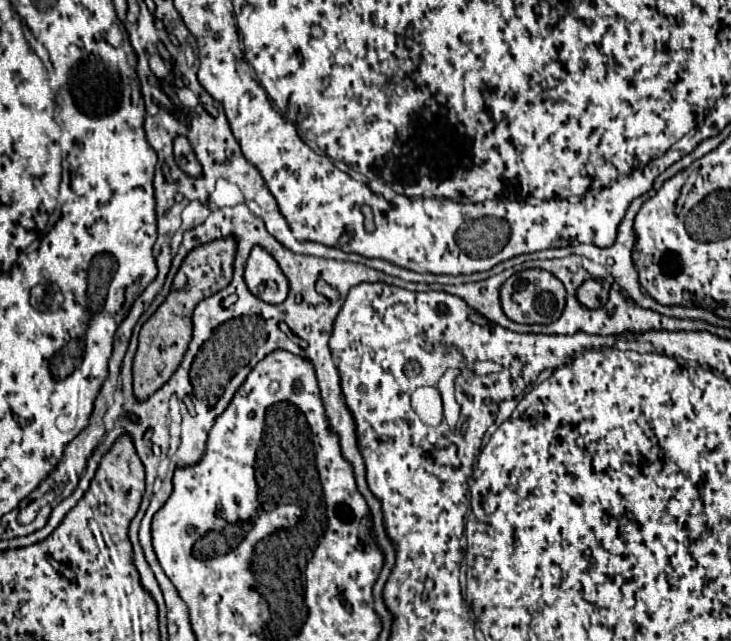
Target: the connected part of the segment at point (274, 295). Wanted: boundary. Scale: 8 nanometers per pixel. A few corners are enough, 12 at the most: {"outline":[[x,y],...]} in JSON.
{"outline":[[255,246],[245,262],[247,288],[281,304],[289,282],[277,260]]}

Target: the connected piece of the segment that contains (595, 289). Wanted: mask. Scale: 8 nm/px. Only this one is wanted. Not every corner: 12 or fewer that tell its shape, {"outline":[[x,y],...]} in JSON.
{"outline":[[585,280],[577,298],[587,308],[601,308],[607,290],[599,280]]}

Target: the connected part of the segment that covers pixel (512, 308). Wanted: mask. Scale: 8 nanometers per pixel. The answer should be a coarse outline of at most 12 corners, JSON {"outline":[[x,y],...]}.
{"outline":[[529,268],[501,286],[507,318],[551,324],[565,308],[565,286]]}

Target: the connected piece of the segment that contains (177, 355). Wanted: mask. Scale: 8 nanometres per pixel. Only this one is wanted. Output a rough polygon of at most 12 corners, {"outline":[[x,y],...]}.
{"outline":[[235,240],[185,256],[139,332],[133,394],[147,400],[179,368],[193,310],[229,286]]}

